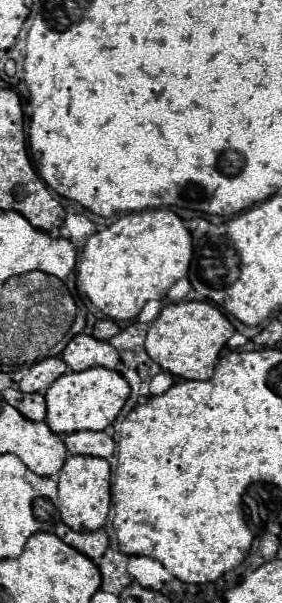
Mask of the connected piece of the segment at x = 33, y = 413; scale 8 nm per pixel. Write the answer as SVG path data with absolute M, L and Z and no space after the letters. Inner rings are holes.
M28 394L24 398L24 402L20 404L18 412L28 418L28 420L38 420L42 422L44 420L44 414L46 414L46 406L44 406L44 398L42 394Z

